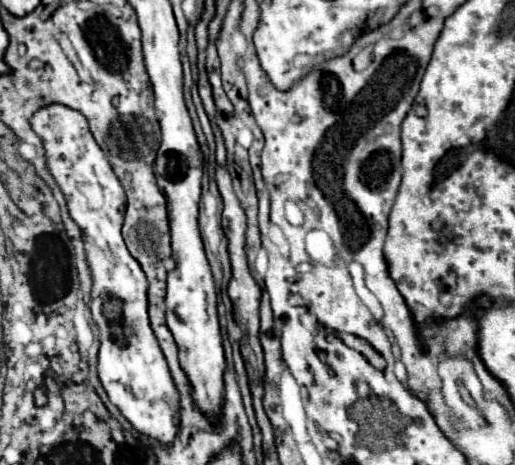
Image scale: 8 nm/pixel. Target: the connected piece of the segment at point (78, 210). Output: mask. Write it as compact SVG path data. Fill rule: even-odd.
M46 105L34 113L34 133L44 141L50 173L62 189L70 217L82 231L86 261L92 273L92 319L98 327L106 329L102 317L102 303L108 295L116 295L124 301L122 329L126 339L114 343L114 339L100 339L98 353L98 377L108 393L108 399L120 409L120 413L132 423L132 427L170 447L180 425L178 391L170 377L162 349L154 337L148 321L148 281L140 263L130 255L122 239L122 223L126 213L126 193L114 175L106 155L90 133L88 121L76 109L66 105Z

